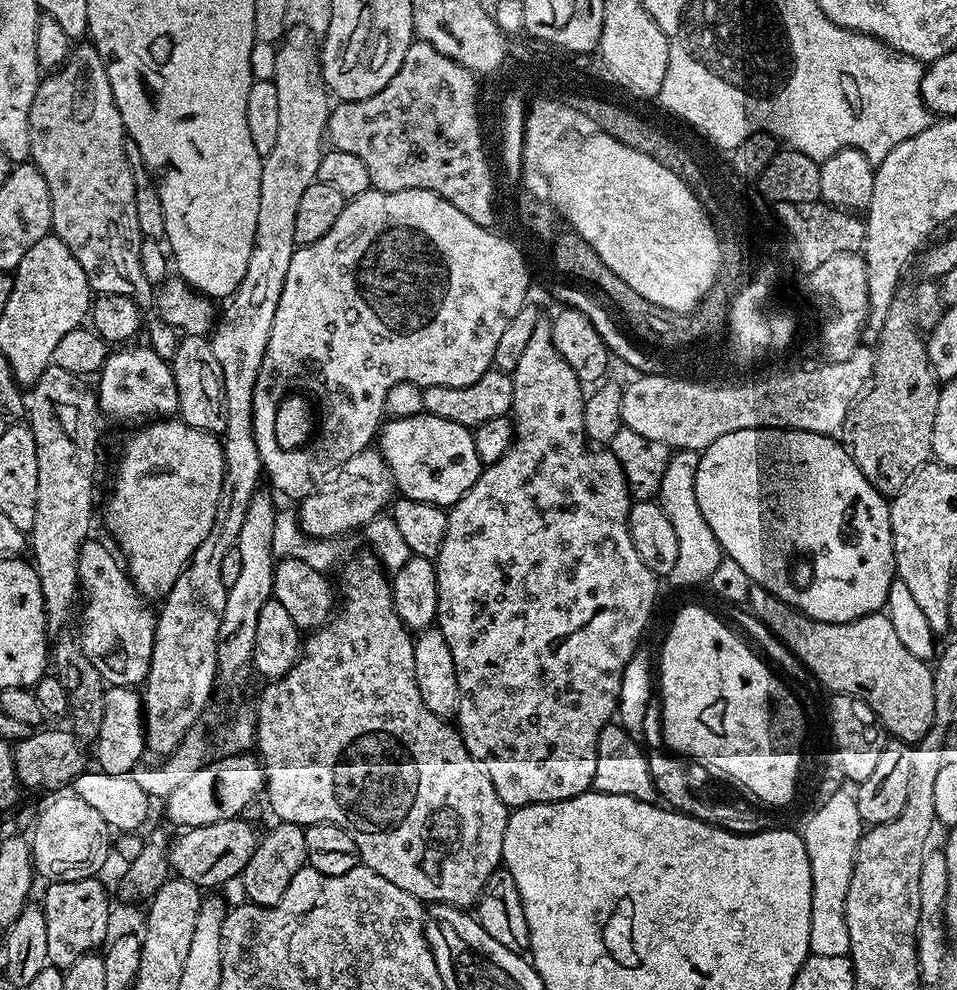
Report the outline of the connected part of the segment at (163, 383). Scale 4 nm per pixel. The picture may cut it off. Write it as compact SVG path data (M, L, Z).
M124 346L113 351L106 360L104 367L98 373L100 386L98 385L99 411L106 417L113 416L116 420L140 420L136 422L148 422L153 418L168 418L178 409L178 390L174 386L174 374L171 363L147 346L132 348Z

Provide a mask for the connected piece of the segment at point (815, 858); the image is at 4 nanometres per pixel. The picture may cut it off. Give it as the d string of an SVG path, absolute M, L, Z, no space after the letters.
M839 790L812 812L813 816L802 827L806 854L810 858L812 897L810 898L810 946L813 956L830 954L848 956L850 934L846 928L844 907L846 894L856 861L860 837L866 831L864 819L858 814L858 802L851 791Z

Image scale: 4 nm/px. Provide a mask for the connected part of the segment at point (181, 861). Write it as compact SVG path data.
M244 818L223 820L222 822L214 822L210 826L198 826L197 828L181 831L179 833L180 837L177 840L175 837L168 849L168 863L171 871L179 879L195 884L201 890L219 889L230 878L240 876L244 871L246 862L250 862L258 843L258 832L255 832L246 821L247 819Z

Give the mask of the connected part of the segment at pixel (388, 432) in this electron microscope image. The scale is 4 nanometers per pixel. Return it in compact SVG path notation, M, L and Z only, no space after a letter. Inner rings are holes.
M421 414L389 419L378 433L378 451L392 471L395 491L403 499L451 506L478 482L482 465L474 450L473 429Z

